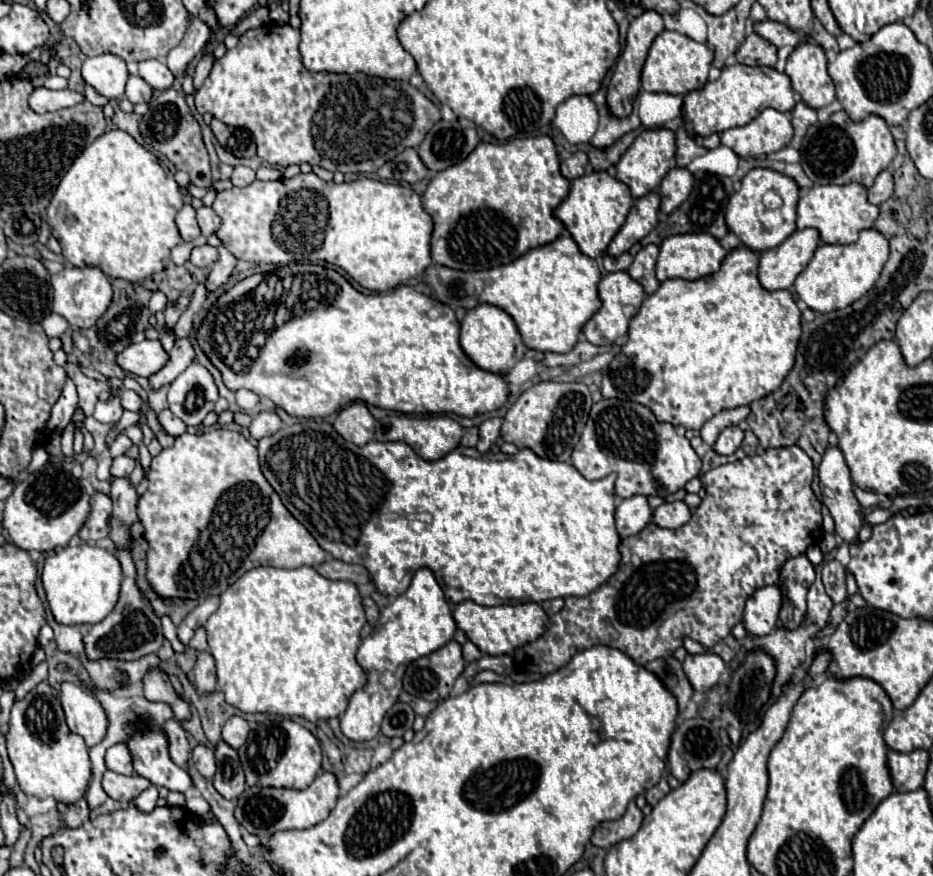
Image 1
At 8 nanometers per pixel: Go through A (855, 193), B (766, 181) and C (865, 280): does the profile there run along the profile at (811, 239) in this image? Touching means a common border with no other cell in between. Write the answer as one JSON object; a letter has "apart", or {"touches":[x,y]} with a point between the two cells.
{"A":{"touches":[813,228]},"B":{"touches":[779,243]},"C":{"touches":[806,266]}}

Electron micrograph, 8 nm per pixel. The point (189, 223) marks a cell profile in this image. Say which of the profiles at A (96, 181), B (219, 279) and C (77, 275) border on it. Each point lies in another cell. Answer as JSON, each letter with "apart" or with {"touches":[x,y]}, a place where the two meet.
{"A":{"touches":[176,224]},"B":"apart","C":"apart"}

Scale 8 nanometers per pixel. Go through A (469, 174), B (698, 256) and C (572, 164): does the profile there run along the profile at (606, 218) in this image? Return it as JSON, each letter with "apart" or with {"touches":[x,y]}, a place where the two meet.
{"A":{"touches":[559,205]},"B":"apart","C":{"touches":[580,176]}}

